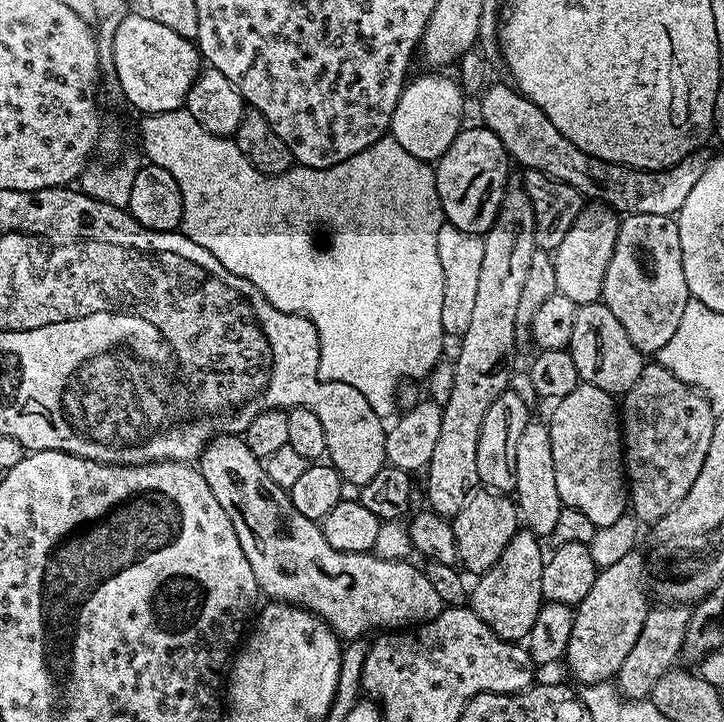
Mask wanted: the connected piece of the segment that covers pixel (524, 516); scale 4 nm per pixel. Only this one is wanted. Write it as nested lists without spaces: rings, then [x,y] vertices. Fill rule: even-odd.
[[[529,419],[528,425],[518,437],[518,447],[514,453],[514,470],[514,499],[523,527],[535,536],[551,537],[554,526],[558,523],[562,505],[558,494],[558,481],[554,478],[554,450],[550,446],[550,430],[543,419]]]

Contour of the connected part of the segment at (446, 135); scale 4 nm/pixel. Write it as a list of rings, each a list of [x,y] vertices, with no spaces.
[[[428,74],[409,79],[404,86],[404,93],[398,98],[398,106],[392,115],[390,135],[402,146],[402,150],[410,150],[414,158],[435,162],[439,160],[454,142],[454,138],[462,131],[460,119],[464,116],[465,89],[455,79],[444,74]]]

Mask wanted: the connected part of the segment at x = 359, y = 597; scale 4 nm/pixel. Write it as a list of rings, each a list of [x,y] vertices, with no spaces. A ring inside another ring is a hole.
[[[239,435],[215,437],[200,453],[198,467],[202,478],[206,478],[206,486],[214,490],[218,506],[226,510],[234,526],[234,534],[238,534],[238,542],[242,542],[242,554],[246,554],[250,570],[254,570],[257,589],[263,595],[265,592],[273,601],[307,608],[345,641],[363,637],[367,628],[407,630],[433,620],[438,613],[444,611],[446,606],[442,598],[438,598],[434,586],[430,586],[430,578],[423,567],[415,568],[408,564],[412,562],[404,558],[384,560],[372,552],[343,552],[330,546],[319,523],[294,510],[291,495],[270,480],[261,457],[252,453],[250,446],[246,446]]]

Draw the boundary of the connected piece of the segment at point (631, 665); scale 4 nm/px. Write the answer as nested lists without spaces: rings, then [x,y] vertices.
[[[664,602],[661,608],[653,607],[649,611],[646,622],[642,622],[642,634],[638,634],[638,642],[634,642],[630,654],[626,654],[626,662],[622,662],[614,677],[614,683],[623,696],[630,700],[651,697],[654,682],[658,682],[662,674],[669,672],[683,653],[691,617],[692,608],[680,602]]]

